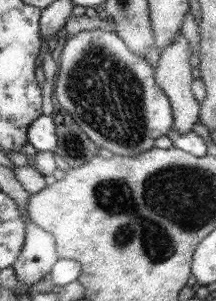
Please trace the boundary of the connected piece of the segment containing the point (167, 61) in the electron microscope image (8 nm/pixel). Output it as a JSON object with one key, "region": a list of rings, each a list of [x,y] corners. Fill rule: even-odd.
{"region":[[[178,31],[175,41],[162,52],[158,53],[159,59],[154,67],[154,82],[156,86],[164,92],[168,102],[170,102],[173,128],[176,133],[188,133],[192,130],[192,126],[199,122],[199,103],[194,99],[191,92],[191,85],[194,79],[190,72],[190,64],[188,64],[187,40]]]}

